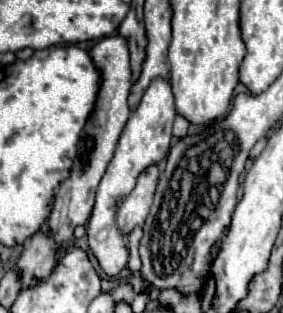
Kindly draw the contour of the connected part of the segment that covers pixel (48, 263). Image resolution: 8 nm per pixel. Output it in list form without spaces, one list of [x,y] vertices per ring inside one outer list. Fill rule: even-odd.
[[[48,230],[34,234],[28,242],[24,242],[22,256],[16,264],[18,278],[22,282],[22,288],[36,286],[44,278],[48,278],[54,270],[54,254],[58,246],[50,238]]]

